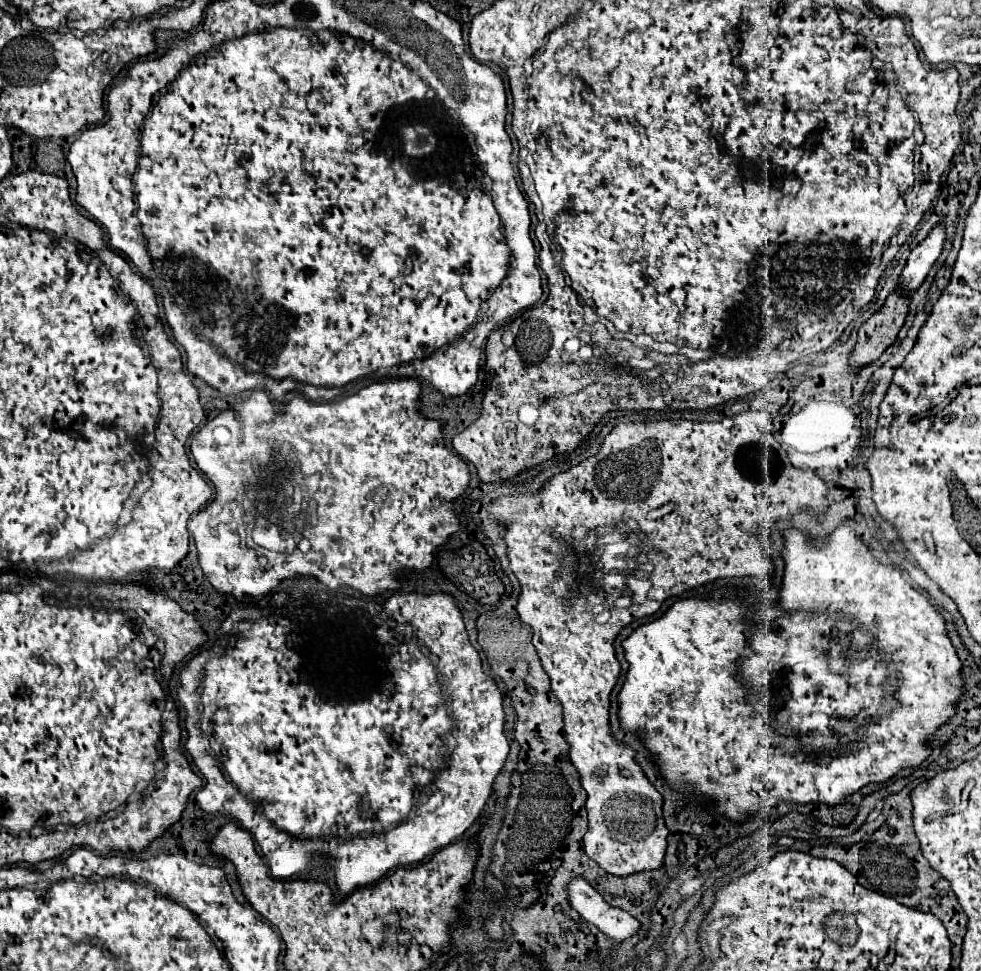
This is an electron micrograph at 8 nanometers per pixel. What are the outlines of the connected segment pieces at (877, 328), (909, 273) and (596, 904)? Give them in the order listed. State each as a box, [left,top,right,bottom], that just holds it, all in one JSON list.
[[850,290,910,366],[900,222,946,294],[568,876,638,942]]

